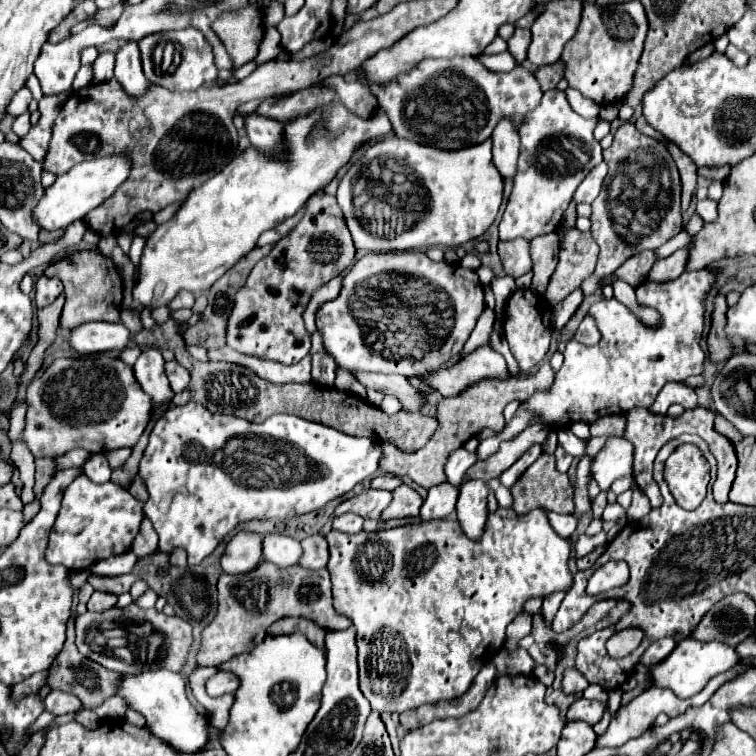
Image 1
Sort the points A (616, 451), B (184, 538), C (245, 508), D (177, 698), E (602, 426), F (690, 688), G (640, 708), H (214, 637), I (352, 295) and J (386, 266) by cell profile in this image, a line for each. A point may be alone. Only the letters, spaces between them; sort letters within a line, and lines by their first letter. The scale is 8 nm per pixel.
A
B C
D
E
F
G
H
I J

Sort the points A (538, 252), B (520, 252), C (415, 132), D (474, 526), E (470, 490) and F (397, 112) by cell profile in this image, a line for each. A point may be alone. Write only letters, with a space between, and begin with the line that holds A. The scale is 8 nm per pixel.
A
B
C F
D E

